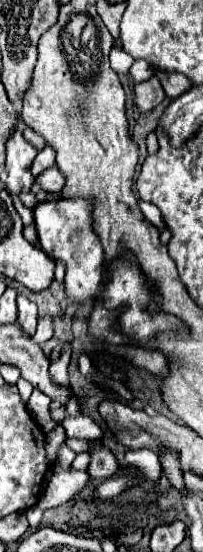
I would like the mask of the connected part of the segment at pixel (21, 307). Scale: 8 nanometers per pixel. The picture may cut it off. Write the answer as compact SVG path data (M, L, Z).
M18 295L18 322L22 324L22 328L32 336L36 332L38 321L38 308L34 302L30 302L28 298Z

